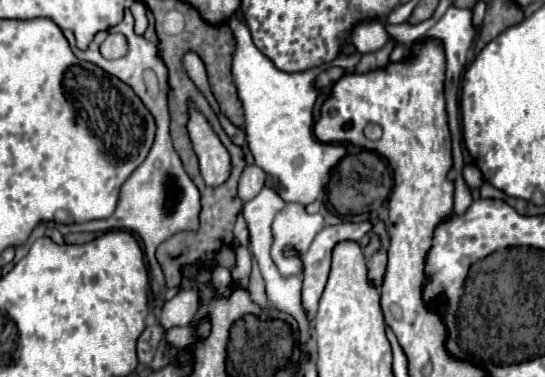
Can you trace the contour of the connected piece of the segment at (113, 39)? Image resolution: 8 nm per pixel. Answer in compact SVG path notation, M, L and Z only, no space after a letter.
M109 33L107 39L101 43L101 55L105 59L119 59L127 53L127 41L121 33Z

